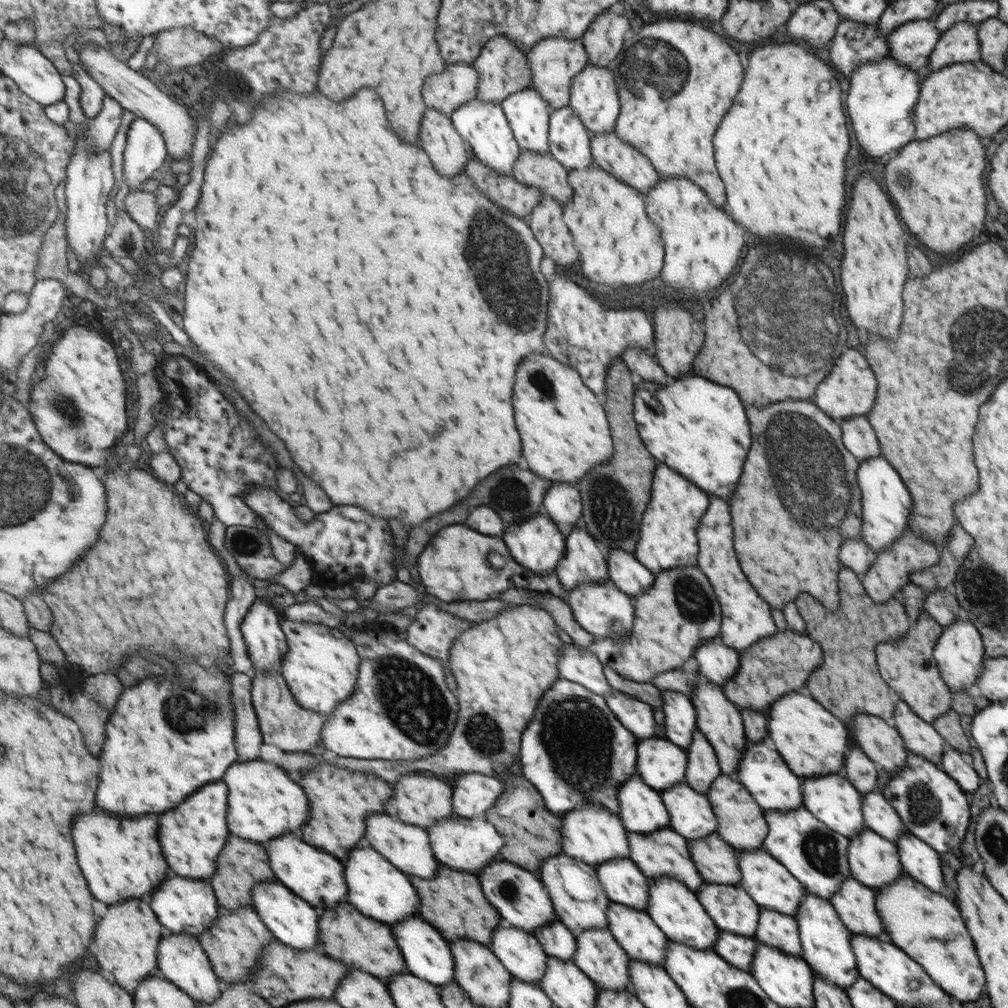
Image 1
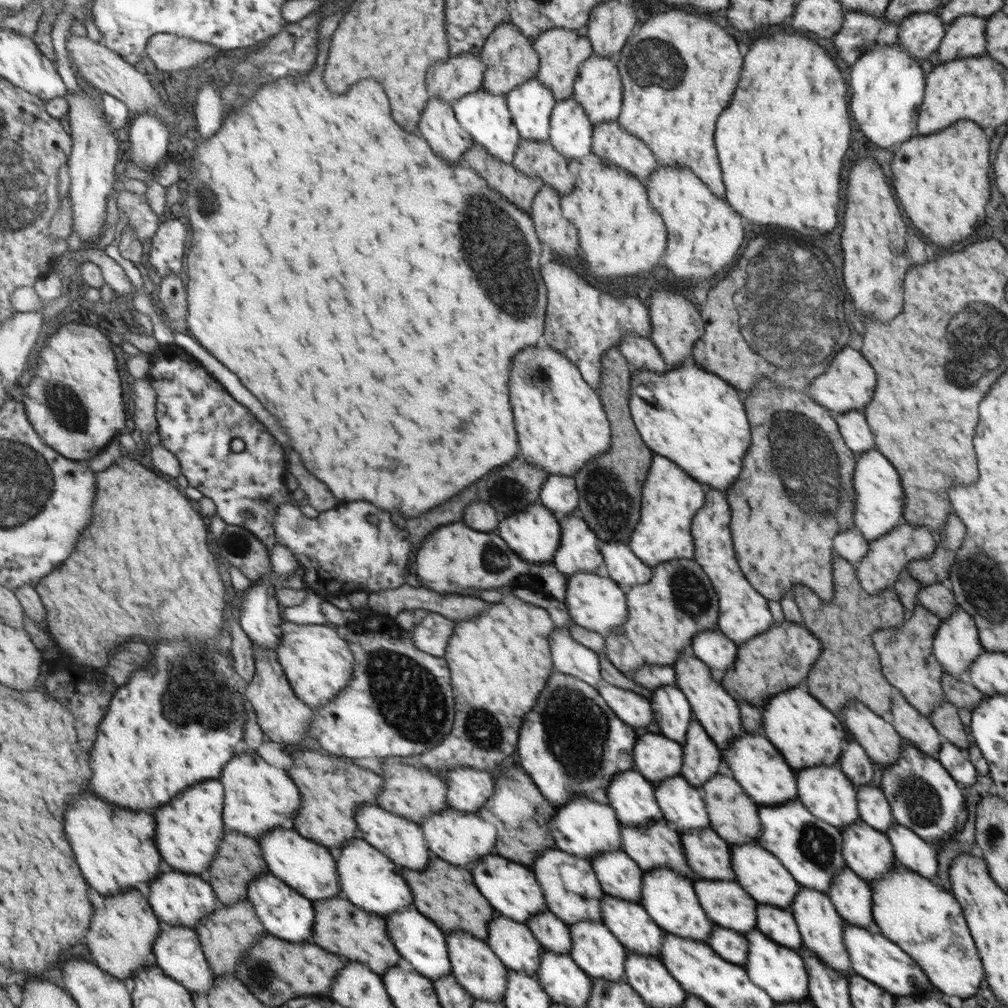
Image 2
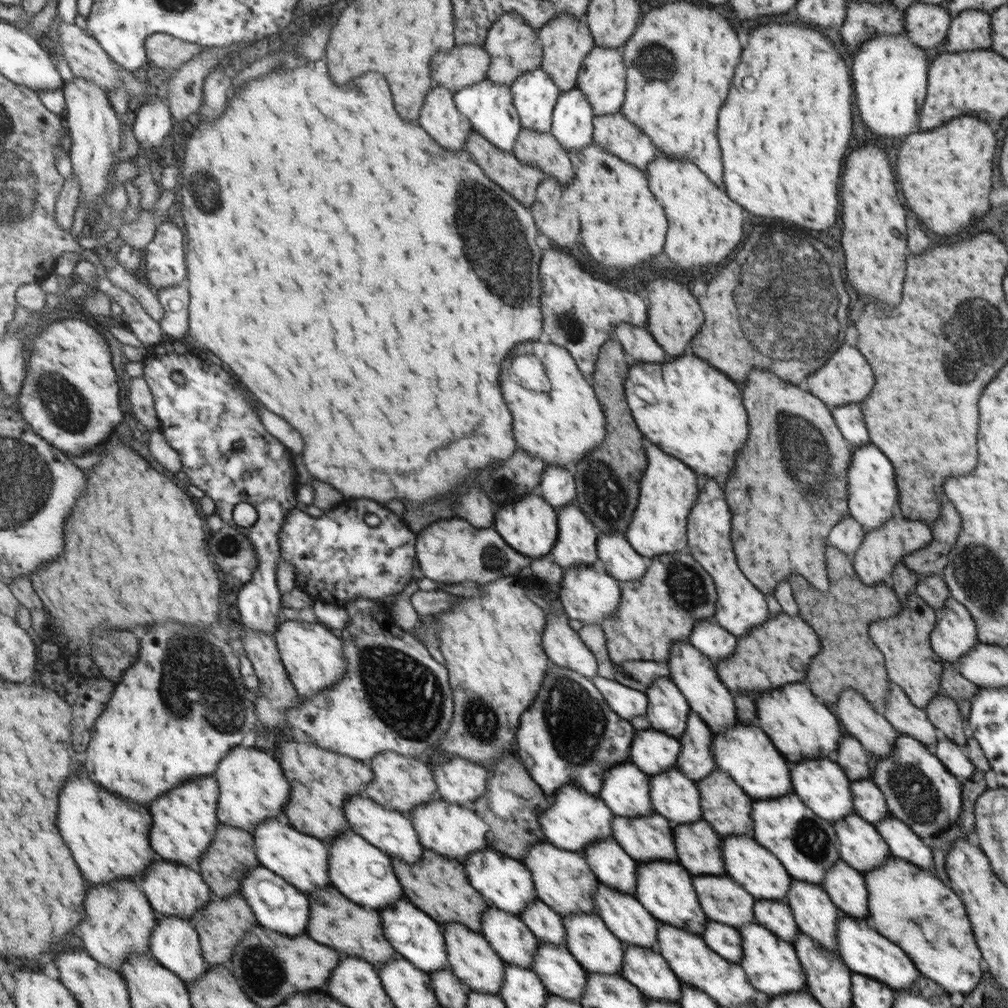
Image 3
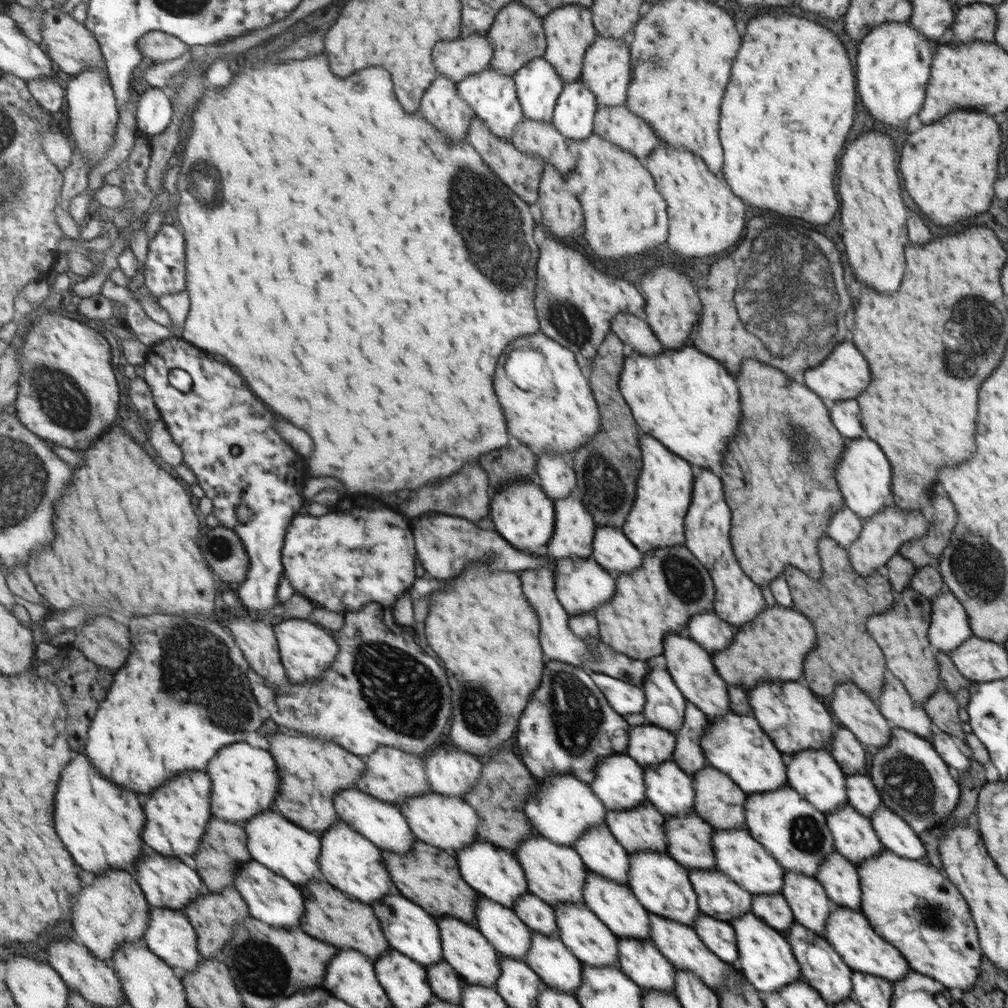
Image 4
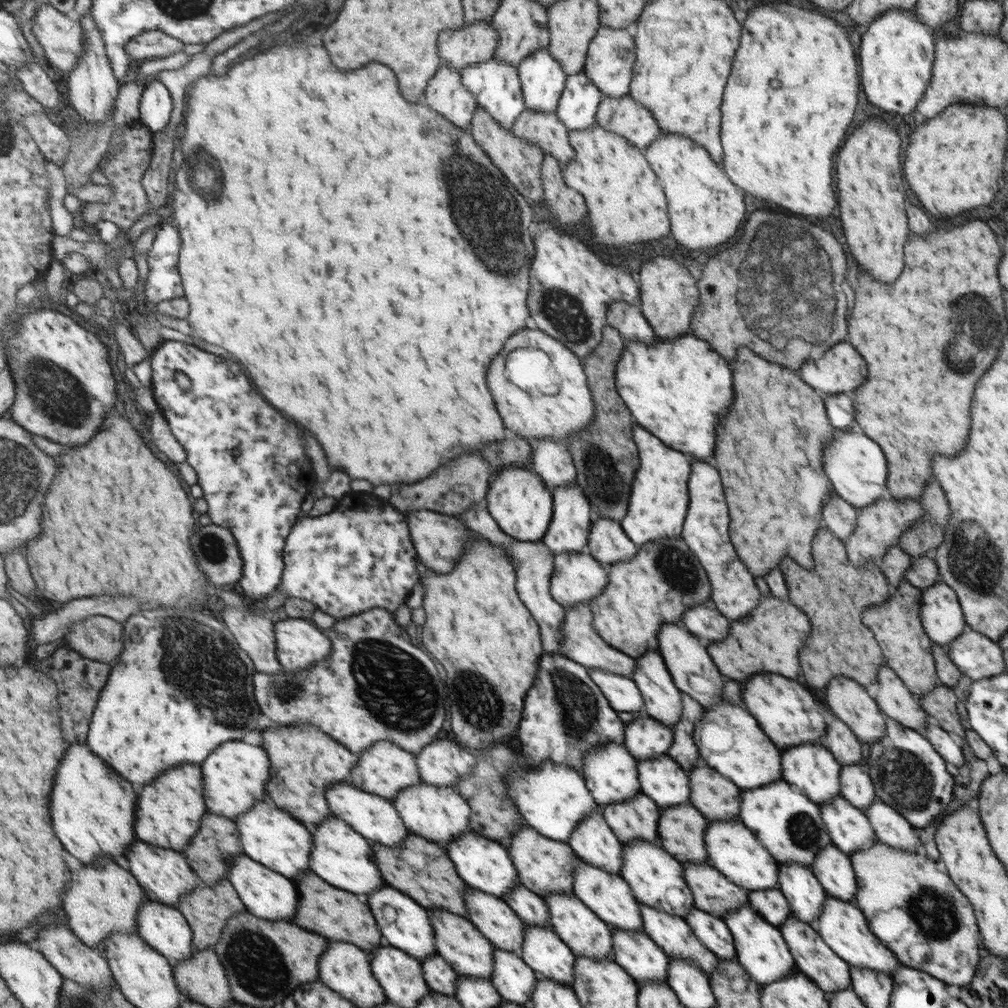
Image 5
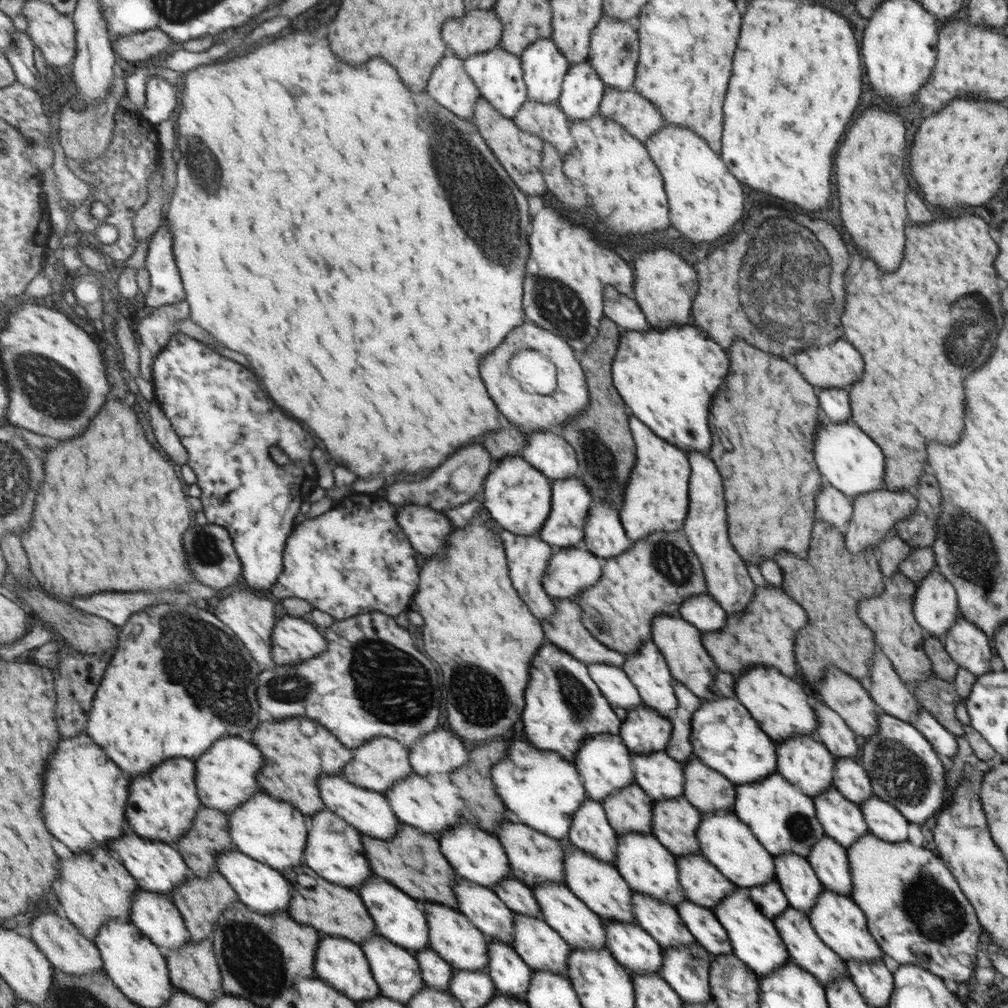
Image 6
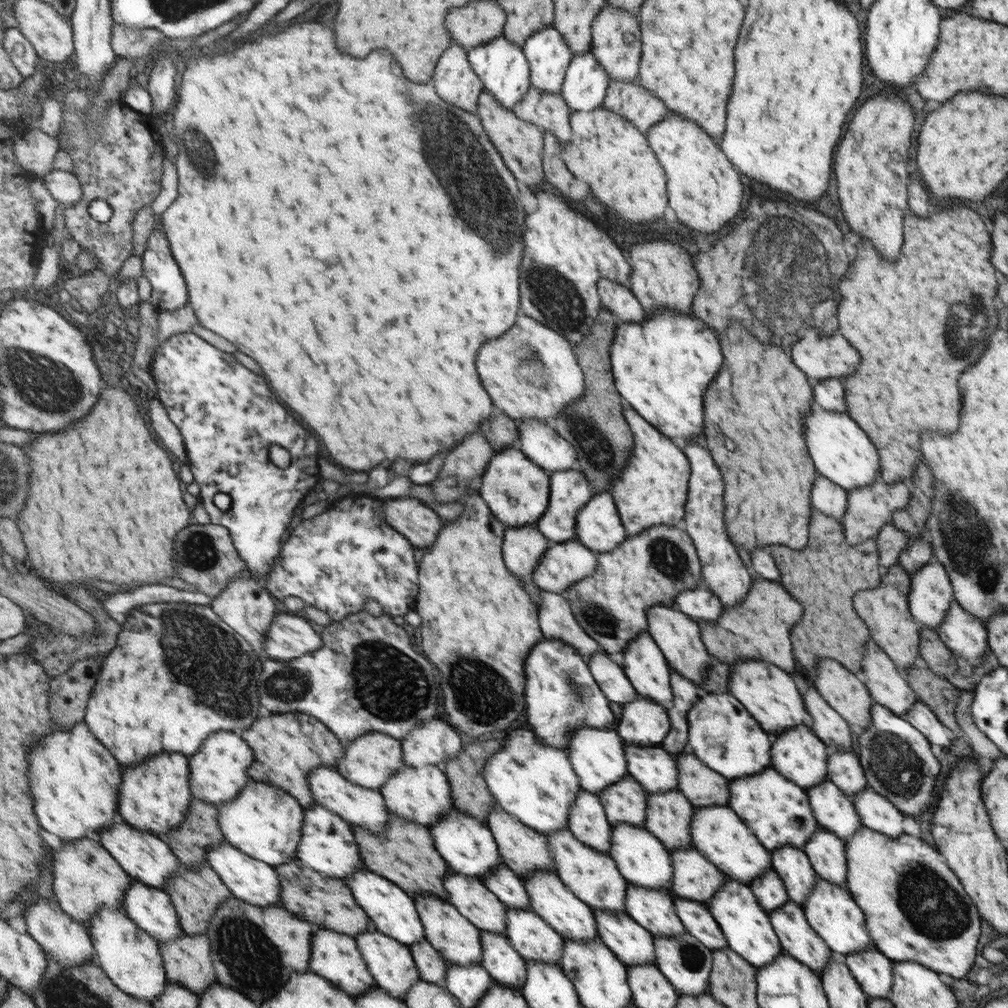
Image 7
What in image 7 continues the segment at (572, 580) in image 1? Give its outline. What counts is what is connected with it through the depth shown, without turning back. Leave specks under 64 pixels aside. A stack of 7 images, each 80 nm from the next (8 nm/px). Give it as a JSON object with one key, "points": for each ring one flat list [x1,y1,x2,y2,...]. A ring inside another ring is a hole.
{"points":[[567,469,552,472,549,477,551,494,548,496,548,508,535,526,551,544,577,540,577,510,591,496,583,473]]}

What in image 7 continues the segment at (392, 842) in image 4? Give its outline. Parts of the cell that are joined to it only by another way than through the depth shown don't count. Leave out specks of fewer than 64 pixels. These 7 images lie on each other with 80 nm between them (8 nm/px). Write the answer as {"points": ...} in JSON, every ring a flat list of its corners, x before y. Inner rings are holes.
{"points":[[329,765,316,768,308,774,309,785,315,800,331,809,353,825,359,825,373,832,383,832,390,817,384,796,379,790,364,788,347,780,337,768]]}

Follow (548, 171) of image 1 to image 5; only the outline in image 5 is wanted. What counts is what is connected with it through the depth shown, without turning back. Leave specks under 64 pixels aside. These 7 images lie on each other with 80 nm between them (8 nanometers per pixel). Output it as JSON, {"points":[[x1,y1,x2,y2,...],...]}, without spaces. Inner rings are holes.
{"points":[[524,109,512,124,511,130,514,135,539,145,547,154,556,158,561,167,574,158,575,152,568,140,569,130,554,111]]}

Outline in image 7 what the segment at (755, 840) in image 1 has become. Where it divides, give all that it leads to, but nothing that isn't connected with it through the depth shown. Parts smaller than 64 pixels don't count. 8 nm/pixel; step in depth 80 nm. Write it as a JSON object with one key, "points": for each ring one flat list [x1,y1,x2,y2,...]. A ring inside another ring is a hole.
{"points":[[693,753,676,754,677,790,695,807,727,805,729,783,723,775,707,768]]}

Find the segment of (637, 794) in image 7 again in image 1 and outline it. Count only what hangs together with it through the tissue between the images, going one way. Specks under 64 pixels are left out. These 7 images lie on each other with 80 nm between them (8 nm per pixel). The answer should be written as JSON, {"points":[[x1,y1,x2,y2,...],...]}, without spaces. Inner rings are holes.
{"points":[[669,827,660,828,659,830,651,831,647,834,637,834,635,831,627,831,628,837,628,858,631,859,635,864,637,864,637,868,640,869,642,873,648,879,656,879,658,876,673,877,675,880,685,880,685,884,689,884,689,888,693,888,693,891,696,894,696,890,700,889,702,884,705,883,704,880,699,876,693,861,691,860,687,839,682,837,680,833,675,832]]}

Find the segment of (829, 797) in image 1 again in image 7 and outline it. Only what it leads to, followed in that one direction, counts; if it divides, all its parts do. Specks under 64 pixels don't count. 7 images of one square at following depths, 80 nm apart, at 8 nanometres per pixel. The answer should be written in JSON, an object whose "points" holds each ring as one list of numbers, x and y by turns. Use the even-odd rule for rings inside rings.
{"points":[[803,725,795,728,786,728,781,731,775,740,773,740,773,760,771,760,771,768,777,768,777,772,781,772,781,776,793,781,795,785,799,785,803,790,813,788,815,784,821,784,823,779,827,779,827,747,823,742,819,742,819,738,815,738,809,728]]}

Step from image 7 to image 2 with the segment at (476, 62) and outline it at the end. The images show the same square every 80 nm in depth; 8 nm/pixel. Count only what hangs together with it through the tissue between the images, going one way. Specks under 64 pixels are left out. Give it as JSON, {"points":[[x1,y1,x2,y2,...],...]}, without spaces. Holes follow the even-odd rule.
{"points":[[483,86,479,92,473,92,472,95,465,96,464,99,457,100,452,105,454,106,456,117,470,132,475,143,484,146,489,151,489,154,497,159,497,162,512,164,512,159,515,156,521,138,511,120,504,96,493,96,493,94,485,92]]}

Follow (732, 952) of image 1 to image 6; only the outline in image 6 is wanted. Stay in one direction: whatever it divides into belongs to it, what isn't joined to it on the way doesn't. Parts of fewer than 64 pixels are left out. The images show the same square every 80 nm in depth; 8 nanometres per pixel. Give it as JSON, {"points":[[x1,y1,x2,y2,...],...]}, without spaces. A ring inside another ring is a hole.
{"points":[[687,900,677,905,675,909,696,942,711,956,727,955,728,952,732,952,726,929,710,909]]}

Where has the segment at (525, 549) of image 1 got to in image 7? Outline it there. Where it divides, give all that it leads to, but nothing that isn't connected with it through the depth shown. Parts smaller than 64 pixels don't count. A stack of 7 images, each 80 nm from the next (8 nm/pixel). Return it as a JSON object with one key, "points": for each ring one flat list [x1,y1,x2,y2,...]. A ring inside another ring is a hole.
{"points":[[513,446,494,452,485,475,479,481,478,491,489,505,489,512,493,512,502,525,521,528,535,525,544,515,551,494,551,479,544,469,530,461,517,446]]}

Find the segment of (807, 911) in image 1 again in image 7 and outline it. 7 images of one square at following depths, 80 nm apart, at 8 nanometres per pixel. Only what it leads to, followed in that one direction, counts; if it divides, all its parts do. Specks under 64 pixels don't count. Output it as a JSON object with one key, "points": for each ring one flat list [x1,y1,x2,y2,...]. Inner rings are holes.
{"points":[[791,845,779,847,771,852,771,867,783,881,788,901,802,906,817,880,807,854]]}

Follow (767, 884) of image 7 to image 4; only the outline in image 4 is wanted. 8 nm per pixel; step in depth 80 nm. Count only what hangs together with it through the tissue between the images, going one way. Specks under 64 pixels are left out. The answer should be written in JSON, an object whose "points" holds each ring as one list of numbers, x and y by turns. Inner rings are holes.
{"points":[[781,893,775,895,753,895,751,912,766,925,785,935,795,918]]}

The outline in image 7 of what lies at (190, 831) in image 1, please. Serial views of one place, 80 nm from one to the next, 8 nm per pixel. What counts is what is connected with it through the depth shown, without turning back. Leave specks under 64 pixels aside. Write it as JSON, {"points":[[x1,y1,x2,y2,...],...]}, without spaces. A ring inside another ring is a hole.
{"points":[[161,752,159,756,151,756,139,766,123,766,120,820,138,829,151,831,167,842,168,832,184,823,194,798,190,772,190,757,182,752]]}

